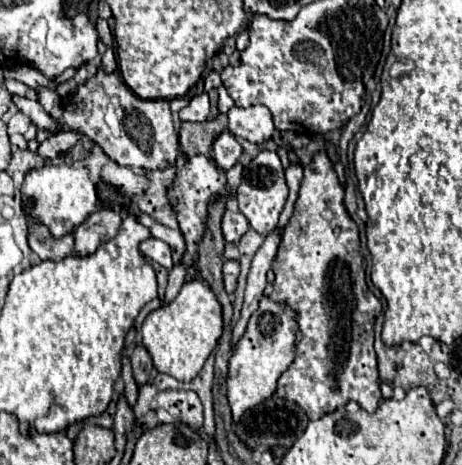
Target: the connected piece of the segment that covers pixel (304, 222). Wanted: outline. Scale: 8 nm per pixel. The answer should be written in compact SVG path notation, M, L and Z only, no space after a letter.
M318 153L312 163L304 167L304 181L300 185L300 195L296 199L292 217L284 227L282 251L278 251L278 259L274 261L274 273L276 281L270 299L284 303L296 313L302 333L302 339L298 341L298 355L290 369L278 379L276 395L300 405L310 419L320 419L328 413L334 413L348 401L356 401L362 409L374 413L382 399L374 353L374 321L380 315L382 305L366 285L358 227L344 207L344 189L338 183L326 153Z

